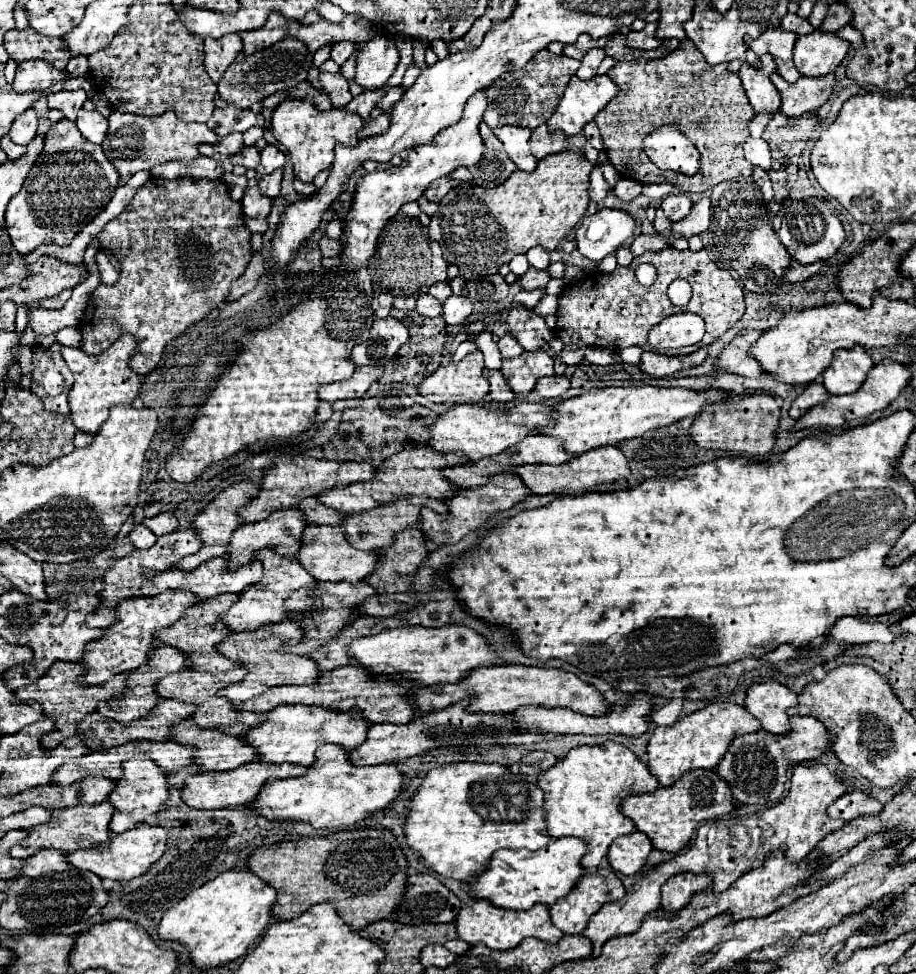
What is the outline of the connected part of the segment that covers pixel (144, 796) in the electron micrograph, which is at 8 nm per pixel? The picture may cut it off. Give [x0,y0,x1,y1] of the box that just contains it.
[110,759,168,833]

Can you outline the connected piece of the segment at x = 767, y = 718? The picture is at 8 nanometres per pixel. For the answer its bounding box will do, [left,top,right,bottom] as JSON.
[746,681,798,735]

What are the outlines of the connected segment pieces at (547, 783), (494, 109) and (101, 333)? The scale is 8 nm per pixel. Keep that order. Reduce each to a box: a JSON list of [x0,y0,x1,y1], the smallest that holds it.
[[538,741,660,869],[484,49,580,129],[80,179,250,377]]

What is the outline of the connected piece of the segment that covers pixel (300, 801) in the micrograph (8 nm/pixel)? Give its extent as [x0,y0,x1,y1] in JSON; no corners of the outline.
[252,745,404,829]

